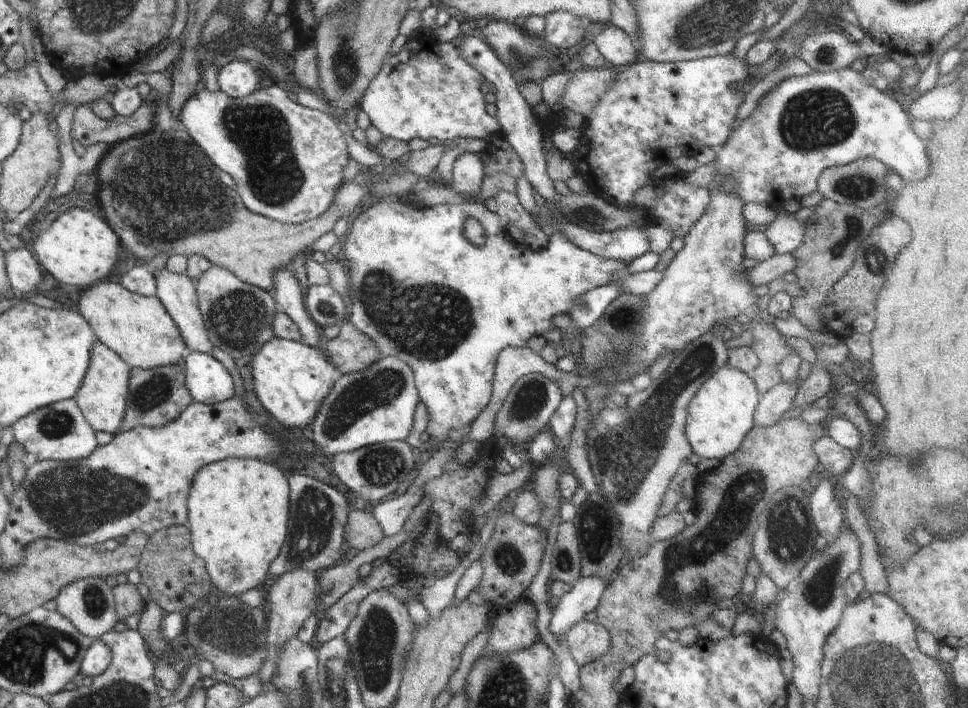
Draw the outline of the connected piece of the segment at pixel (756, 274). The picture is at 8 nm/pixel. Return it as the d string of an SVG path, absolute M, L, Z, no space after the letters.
M774 255L768 260L759 262L756 266L746 271L746 280L753 286L768 285L783 274L790 272L795 267L795 258L792 255Z

